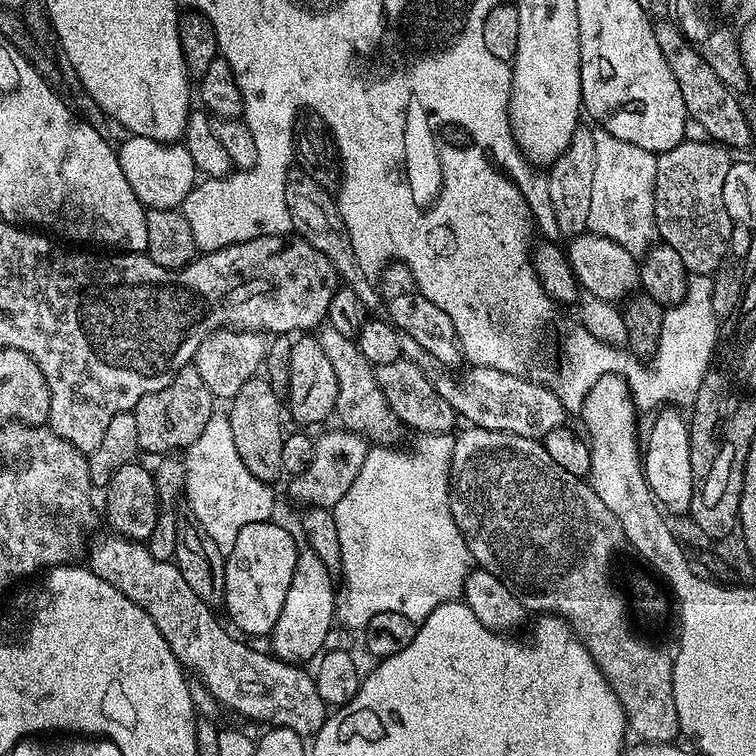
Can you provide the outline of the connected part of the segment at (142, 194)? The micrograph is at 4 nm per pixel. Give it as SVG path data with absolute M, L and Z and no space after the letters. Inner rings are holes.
M129 135L124 139L128 140L118 144L116 157L122 166L122 174L126 174L126 182L130 182L130 190L134 190L145 209L179 209L198 183L198 173L194 158L190 158L190 150L186 150L180 142L163 144L145 136Z

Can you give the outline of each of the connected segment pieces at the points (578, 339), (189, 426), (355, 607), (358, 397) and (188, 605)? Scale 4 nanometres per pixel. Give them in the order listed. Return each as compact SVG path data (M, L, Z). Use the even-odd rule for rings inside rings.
M663 317L660 344L651 357L652 365L647 368L644 365L647 363L633 356L627 347L612 347L604 341L599 341L585 328L575 326L564 336L564 349L560 352L564 365L556 376L554 391L569 413L579 413L584 407L586 394L590 394L590 386L594 386L598 378L614 374L627 380L637 409L644 410L656 403L659 405L660 399L664 399L664 402L675 402L677 405L691 406L698 398L702 378L706 378L712 358L716 354L716 342L717 340L710 340L708 332L704 334L704 328L700 328L700 324L666 322L666 317Z
M189 366L176 373L170 383L162 386L162 390L146 394L137 402L134 411L141 449L145 453L172 454L177 450L187 450L198 434L206 430L206 422L210 422L214 411L214 397L206 382L202 382L202 374L198 374L195 366Z
M424 434L419 437L420 440L416 444L416 452L399 452L396 448L388 448L392 446L372 446L369 447L368 457L366 462L362 462L362 470L358 470L358 478L354 478L354 483L350 485L350 490L346 490L346 494L342 494L342 498L338 498L335 508L332 509L334 514L334 526L338 526L338 542L342 546L342 562L340 563L340 572L342 577L344 576L344 588L342 584L342 591L336 598L336 620L339 623L344 623L348 628L356 628L356 630L363 630L365 626L370 622L370 618L374 614L382 614L383 612L393 612L394 614L406 614L406 618L415 620L417 622L424 620L434 610L438 610L438 606L442 606L446 602L451 600L460 600L464 595L464 583L468 577L468 573L472 571L474 567L474 561L470 550L468 549L468 542L464 539L462 533L458 530L458 526L454 522L454 518L450 514L450 502L448 501L448 465L452 463L452 451L454 450L454 442L456 436L452 434Z
M331 326L325 327L318 339L322 350L330 358L330 366L334 366L334 378L338 378L338 400L335 415L340 416L339 423L352 432L361 433L376 442L388 442L398 429L398 421L392 407L386 402L386 394L376 381L376 370L362 354L359 343L353 337L340 334Z
M119 534L107 535L102 537L93 548L91 545L87 549L87 567L91 568L94 574L98 574L98 578L110 582L119 592L126 594L126 598L130 598L130 602L142 606L142 610L146 610L146 614L150 614L154 626L158 626L162 638L166 638L176 659L189 673L196 672L195 679L204 684L205 689L221 706L227 711L229 708L230 711L237 712L240 716L249 716L250 719L264 724L263 726L289 728L305 738L315 737L316 731L324 725L330 712L318 692L318 686L311 671L294 664L286 664L271 654L258 654L243 639L235 640L216 621L216 616L212 613L215 611L210 605L202 602L202 598L198 598L198 594L194 594L194 590L190 590L186 578L182 578L182 574L176 569L172 560L154 558L154 554L150 554L147 543L128 540Z

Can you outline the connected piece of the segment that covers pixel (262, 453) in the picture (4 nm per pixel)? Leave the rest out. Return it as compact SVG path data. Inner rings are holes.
M257 374L243 383L242 390L238 390L238 394L232 397L230 407L232 409L227 409L226 415L230 418L230 430L234 430L234 446L238 446L238 454L242 454L242 462L246 462L246 468L262 481L273 482L272 480L278 479L282 476L282 442L286 435L286 412L282 407L281 393L263 375Z

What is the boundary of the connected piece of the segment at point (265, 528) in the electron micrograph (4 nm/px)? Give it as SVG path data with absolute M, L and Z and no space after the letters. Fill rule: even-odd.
M263 520L262 522L250 522L250 526L242 526L242 530L238 530L238 538L234 538L234 546L226 553L224 562L224 603L222 608L223 611L228 611L229 618L245 632L243 635L248 638L256 635L271 636L274 630L274 622L278 622L278 614L282 614L282 605L286 603L286 590L290 590L290 578L294 578L294 562L296 561L298 545L296 545L295 538L282 525L276 523L272 520Z

